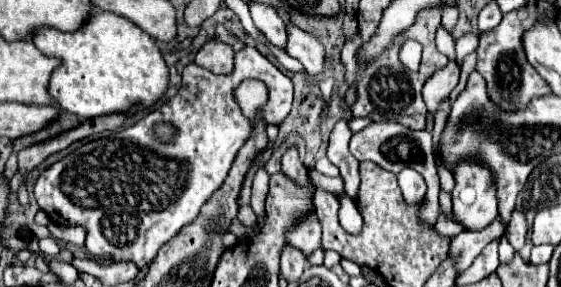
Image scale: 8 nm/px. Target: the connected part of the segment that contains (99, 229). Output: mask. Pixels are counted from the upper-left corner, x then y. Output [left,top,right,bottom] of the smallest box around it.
[34,46,292,270]

